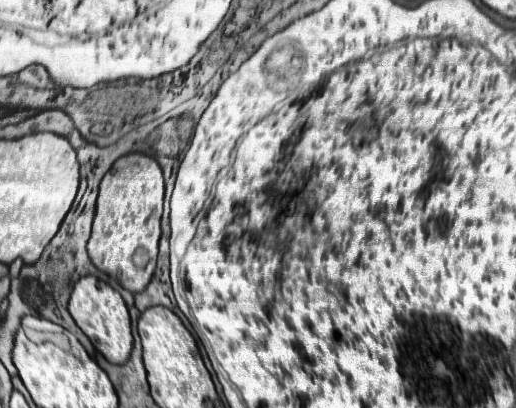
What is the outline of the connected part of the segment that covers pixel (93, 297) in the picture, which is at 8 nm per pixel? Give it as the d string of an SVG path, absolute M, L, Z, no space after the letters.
M81 277L71 293L69 299L69 313L79 325L79 329L89 337L93 347L109 361L109 363L125 363L129 359L129 353L133 349L133 335L131 335L131 323L129 313L125 307L125 301L121 295L109 287L107 283L99 281L97 277Z

